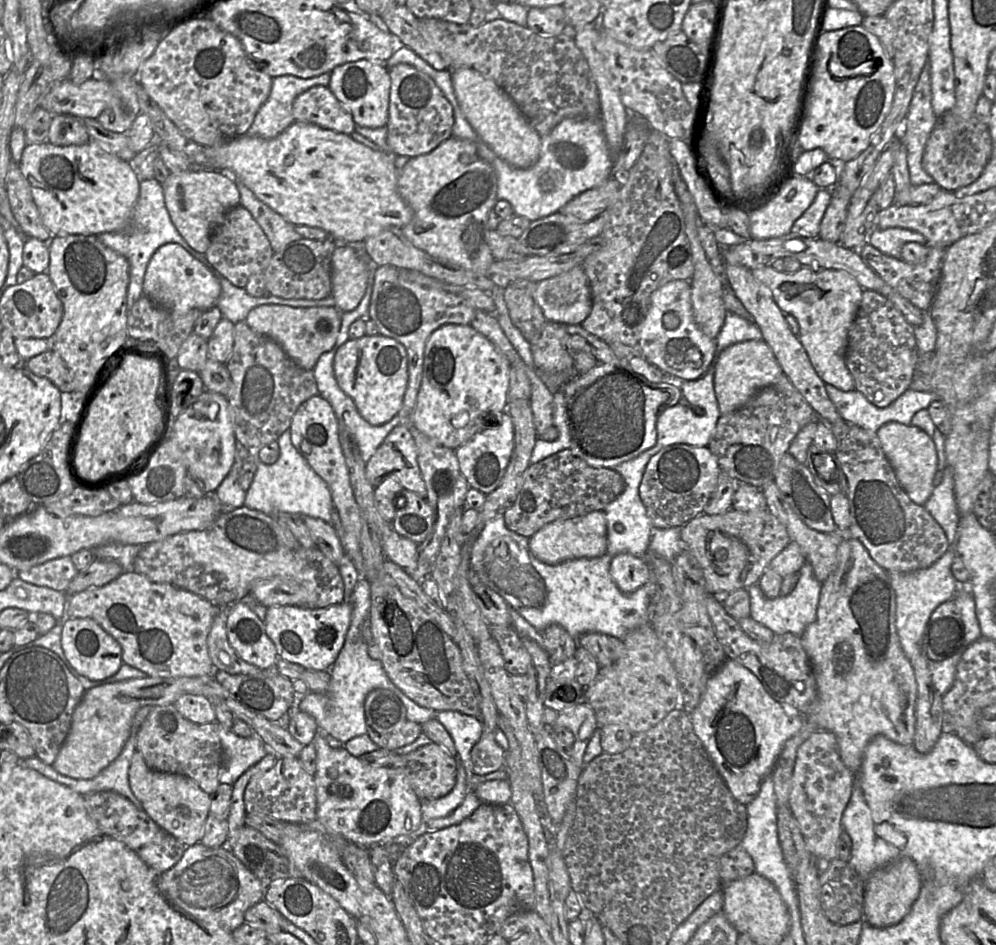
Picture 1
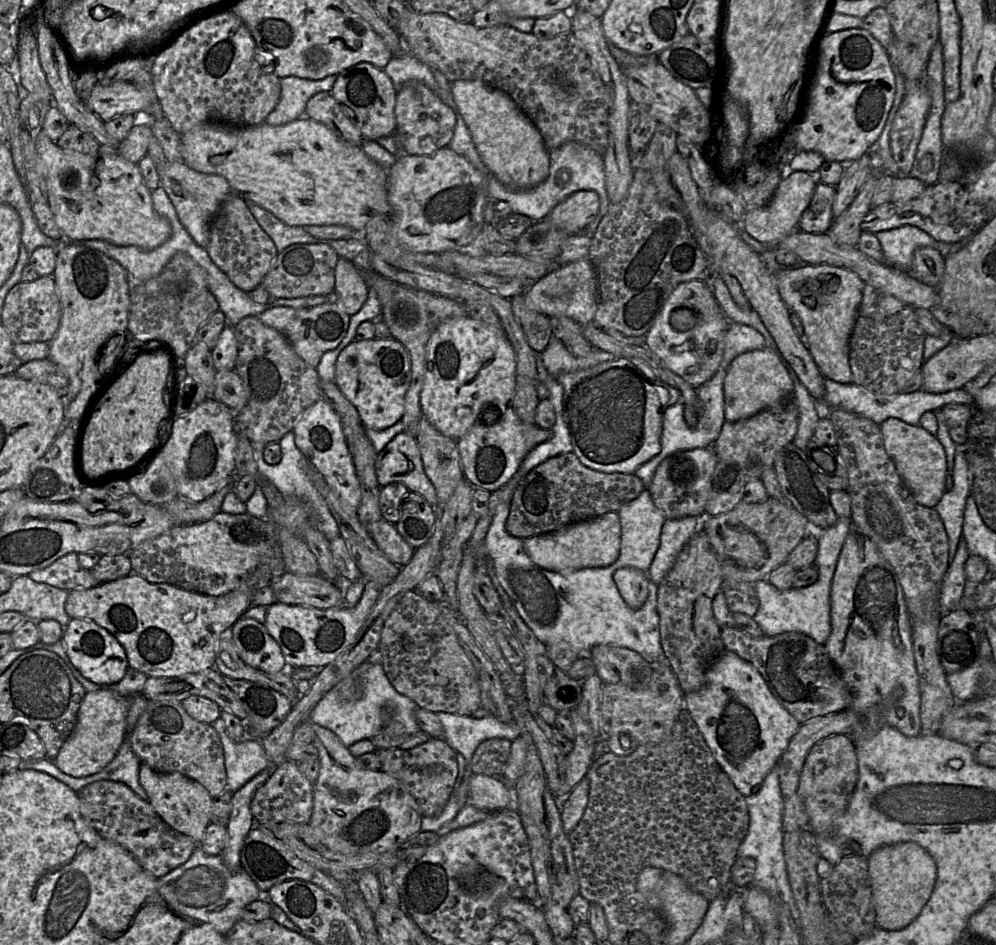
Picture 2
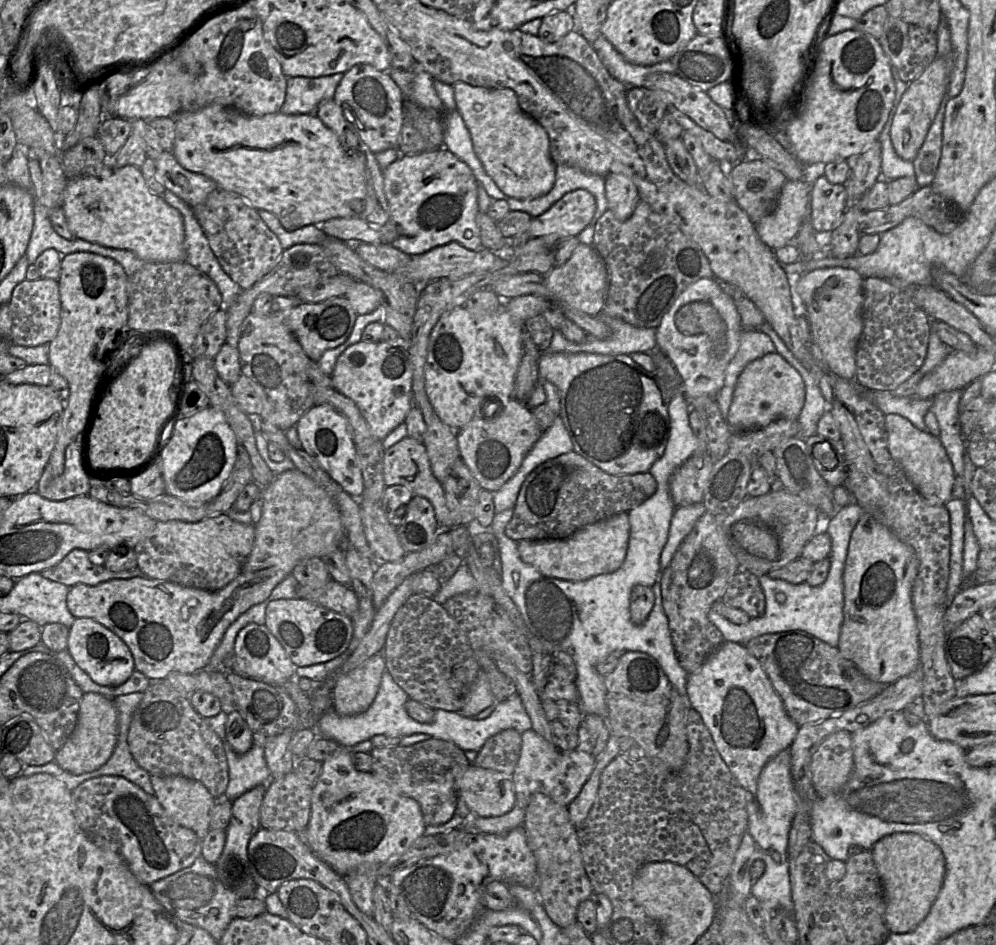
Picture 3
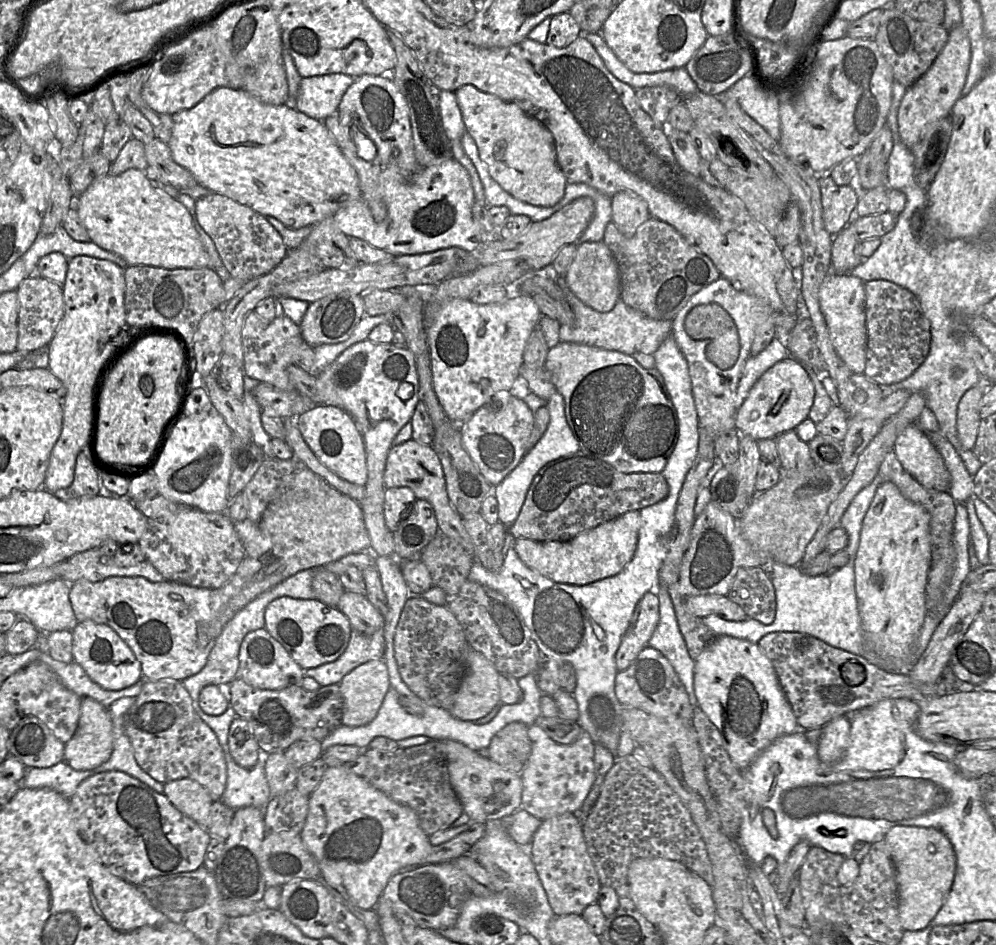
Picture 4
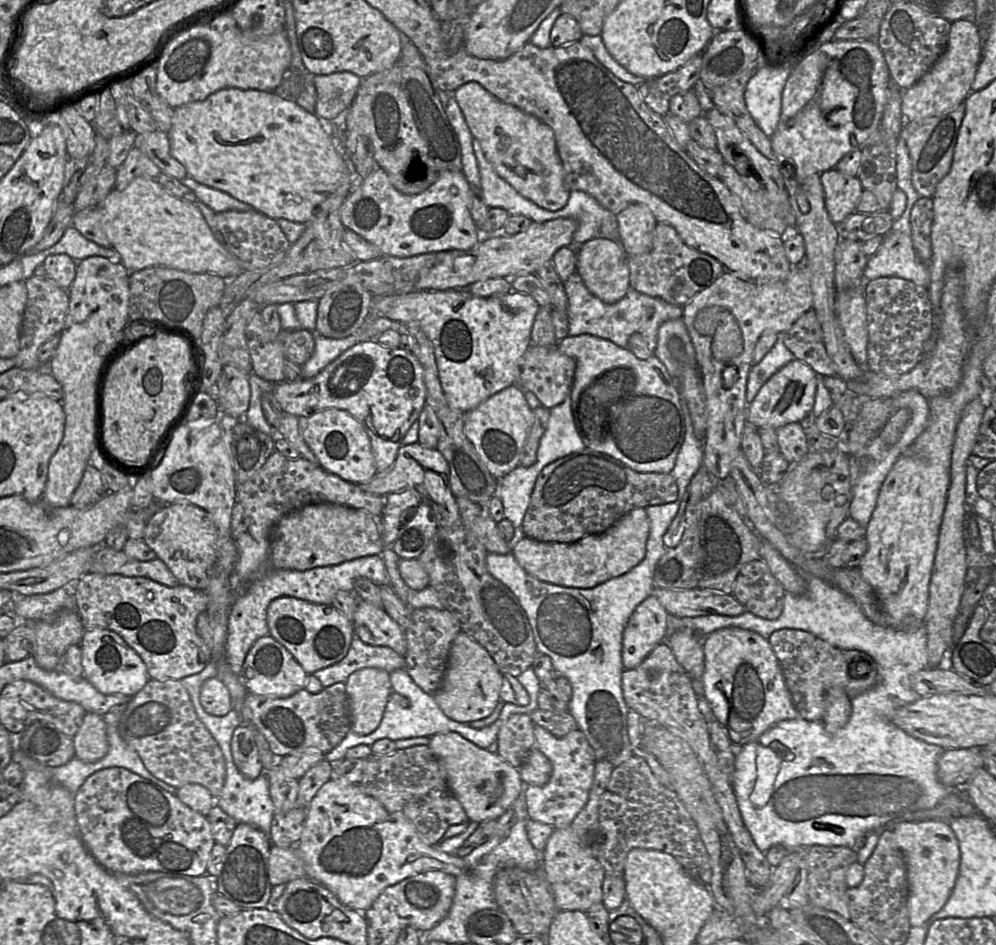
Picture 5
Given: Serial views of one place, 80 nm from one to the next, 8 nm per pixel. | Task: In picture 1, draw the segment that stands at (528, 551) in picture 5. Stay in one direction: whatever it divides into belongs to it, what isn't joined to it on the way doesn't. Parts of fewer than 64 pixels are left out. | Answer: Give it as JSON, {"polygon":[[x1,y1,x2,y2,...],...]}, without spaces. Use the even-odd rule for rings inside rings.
{"polygon":[[593,511,583,516,550,522,529,538,529,548,538,560,550,565,603,556,607,551,607,523,604,511]]}

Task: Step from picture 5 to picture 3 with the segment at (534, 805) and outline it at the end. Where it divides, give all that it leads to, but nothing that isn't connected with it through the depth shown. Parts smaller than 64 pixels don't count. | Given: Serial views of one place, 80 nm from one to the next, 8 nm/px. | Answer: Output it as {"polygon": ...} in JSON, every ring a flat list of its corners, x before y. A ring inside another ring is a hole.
{"polygon":[[582,724,578,727,578,745,574,750,562,751,552,741,547,741,534,730,529,729,522,733,522,748,517,766,512,773,512,780,516,794,516,805,525,809,530,798,535,793,543,793,561,806,568,805,579,795,584,784,595,768,595,757,592,754,592,745,587,728]]}

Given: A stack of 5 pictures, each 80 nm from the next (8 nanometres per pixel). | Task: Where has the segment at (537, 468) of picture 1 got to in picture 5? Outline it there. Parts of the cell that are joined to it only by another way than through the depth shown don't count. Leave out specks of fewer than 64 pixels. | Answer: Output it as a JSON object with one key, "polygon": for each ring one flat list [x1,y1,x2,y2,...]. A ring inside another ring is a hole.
{"polygon":[[584,448,546,465,539,473,522,522,525,536,542,542,574,543,591,534,600,534,636,508,674,502,678,487,670,473,637,472,618,459]]}

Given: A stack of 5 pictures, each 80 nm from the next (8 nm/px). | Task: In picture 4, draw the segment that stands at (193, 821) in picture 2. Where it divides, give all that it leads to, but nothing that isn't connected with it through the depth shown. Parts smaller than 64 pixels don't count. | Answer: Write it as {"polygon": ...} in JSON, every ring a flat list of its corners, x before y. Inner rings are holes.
{"polygon":[[181,778,164,783,163,793,176,809,208,830,214,801,201,784,192,779]]}

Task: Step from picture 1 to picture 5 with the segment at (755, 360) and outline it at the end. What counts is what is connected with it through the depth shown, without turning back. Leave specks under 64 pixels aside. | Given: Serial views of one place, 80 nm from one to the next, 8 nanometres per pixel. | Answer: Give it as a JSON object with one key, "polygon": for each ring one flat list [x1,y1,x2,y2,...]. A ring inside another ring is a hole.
{"polygon":[[792,360,774,373,760,388,752,402,748,404,746,421,758,429,778,428,801,422,811,415,815,402,817,374,807,364]]}

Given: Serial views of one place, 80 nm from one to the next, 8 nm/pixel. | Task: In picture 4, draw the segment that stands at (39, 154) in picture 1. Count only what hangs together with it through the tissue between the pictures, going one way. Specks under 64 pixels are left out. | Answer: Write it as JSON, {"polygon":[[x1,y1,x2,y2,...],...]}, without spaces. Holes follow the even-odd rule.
{"polygon":[[128,169,119,175,107,174,94,180,74,199,74,207,90,240,124,258,128,266,150,265,166,269,209,267,209,256,188,209,177,199,155,188,142,170]]}

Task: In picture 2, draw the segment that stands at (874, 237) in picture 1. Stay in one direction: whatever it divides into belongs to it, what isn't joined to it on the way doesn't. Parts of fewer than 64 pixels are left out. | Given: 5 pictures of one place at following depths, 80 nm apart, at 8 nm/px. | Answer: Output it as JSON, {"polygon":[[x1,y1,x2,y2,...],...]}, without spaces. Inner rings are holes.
{"polygon":[[911,225,875,233,888,265,908,272,913,253,919,247,930,247,946,257,962,248,965,241,946,243,935,240,925,231]]}

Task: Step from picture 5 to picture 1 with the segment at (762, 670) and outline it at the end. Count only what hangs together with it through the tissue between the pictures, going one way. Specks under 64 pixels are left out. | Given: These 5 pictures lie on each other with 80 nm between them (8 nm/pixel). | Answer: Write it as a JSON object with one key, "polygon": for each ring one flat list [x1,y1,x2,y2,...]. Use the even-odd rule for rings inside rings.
{"polygon":[[727,659,710,677,704,694,690,717,696,735,731,794,745,806,754,800,763,781,772,774,786,742,805,723,802,714,775,701,749,669,731,659]]}

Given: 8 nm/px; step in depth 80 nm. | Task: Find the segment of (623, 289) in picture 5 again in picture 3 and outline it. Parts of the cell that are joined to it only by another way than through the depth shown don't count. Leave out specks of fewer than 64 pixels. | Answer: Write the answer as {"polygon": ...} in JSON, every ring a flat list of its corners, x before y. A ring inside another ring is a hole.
{"polygon":[[579,244,571,258,561,266,554,266,543,275,548,288,567,305,590,316,602,313,608,290,605,264,592,245]]}

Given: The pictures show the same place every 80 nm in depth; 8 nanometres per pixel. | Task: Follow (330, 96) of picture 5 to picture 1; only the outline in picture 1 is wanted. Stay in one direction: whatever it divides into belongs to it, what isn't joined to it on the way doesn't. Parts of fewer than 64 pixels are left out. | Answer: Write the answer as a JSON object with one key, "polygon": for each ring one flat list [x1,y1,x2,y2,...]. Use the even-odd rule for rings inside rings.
{"polygon":[[330,73,311,78,283,75,273,78,270,95,257,112,246,134,273,139,295,122,293,103,297,96,317,85,328,87]]}

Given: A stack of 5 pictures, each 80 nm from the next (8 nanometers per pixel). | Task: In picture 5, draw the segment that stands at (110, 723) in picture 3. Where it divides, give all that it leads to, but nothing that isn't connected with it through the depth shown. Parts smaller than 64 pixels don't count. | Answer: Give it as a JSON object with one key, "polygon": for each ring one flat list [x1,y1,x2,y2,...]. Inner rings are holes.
{"polygon":[[86,713,80,729,73,737,75,756,83,762,93,763,102,759,109,750,103,716]]}

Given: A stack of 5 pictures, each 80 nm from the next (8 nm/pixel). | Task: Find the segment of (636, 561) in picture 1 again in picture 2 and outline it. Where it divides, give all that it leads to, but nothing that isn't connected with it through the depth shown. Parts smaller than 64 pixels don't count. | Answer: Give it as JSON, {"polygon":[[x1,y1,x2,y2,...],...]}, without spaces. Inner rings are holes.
{"polygon":[[625,567,615,571,614,582,626,602,632,609,641,608,649,595,648,573,632,567]]}

